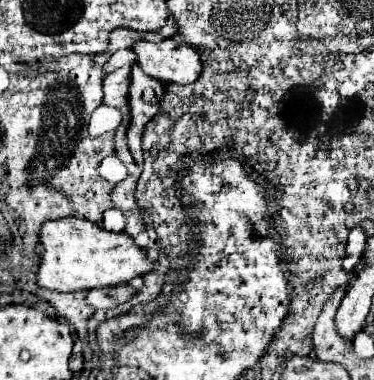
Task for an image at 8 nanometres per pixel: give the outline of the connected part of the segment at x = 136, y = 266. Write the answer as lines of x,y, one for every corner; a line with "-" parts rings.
70,216
44,224
40,244
44,246
44,254
40,260
38,286
56,292
78,292
118,286
154,270
154,264
148,258
146,250
136,246
132,236
124,232
108,232
100,224
88,222
84,218

